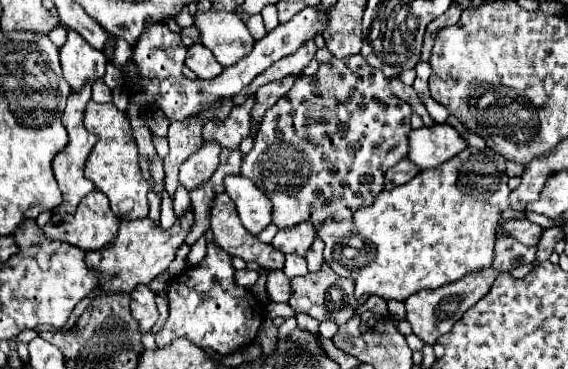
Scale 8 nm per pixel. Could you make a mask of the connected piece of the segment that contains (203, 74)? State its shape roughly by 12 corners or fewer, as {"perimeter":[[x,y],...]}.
{"perimeter":[[202,43],[188,47],[184,65],[198,79],[214,79],[224,69]]}

